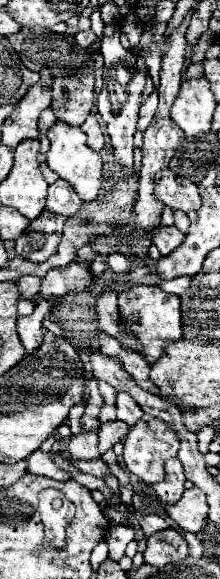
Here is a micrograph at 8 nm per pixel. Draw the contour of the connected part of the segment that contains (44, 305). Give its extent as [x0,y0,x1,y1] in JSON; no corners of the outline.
[17,301,52,353]

